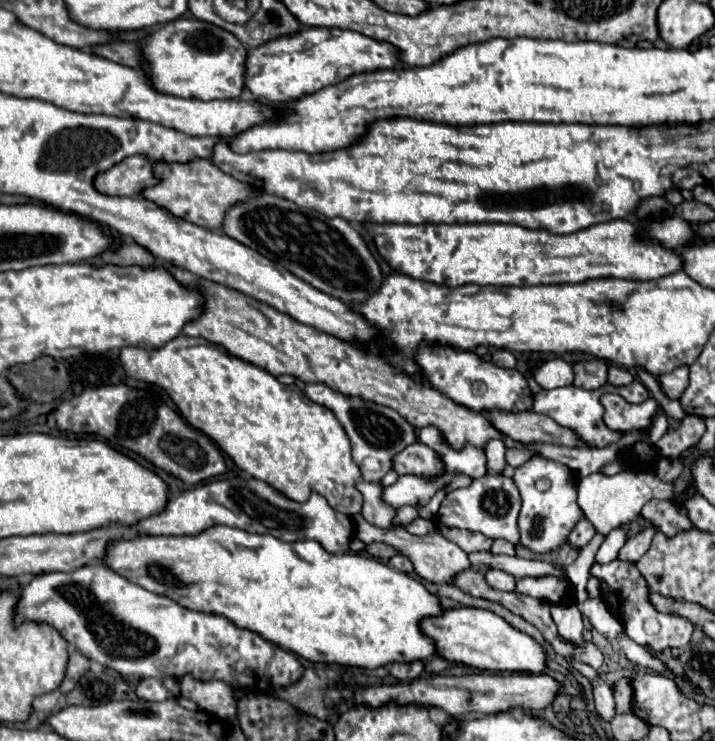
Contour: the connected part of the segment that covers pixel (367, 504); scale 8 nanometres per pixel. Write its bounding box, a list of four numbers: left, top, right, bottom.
[356,481,396,529]

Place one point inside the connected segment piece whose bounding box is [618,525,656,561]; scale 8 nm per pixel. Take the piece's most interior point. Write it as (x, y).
(637, 545)

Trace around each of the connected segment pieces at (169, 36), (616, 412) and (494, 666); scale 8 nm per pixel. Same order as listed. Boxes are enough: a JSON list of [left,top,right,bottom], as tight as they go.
[[142,17,244,99],[602,393,658,433],[420,607,546,673]]

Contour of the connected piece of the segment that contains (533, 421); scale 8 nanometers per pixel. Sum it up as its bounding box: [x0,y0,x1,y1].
[488,411,586,447]

